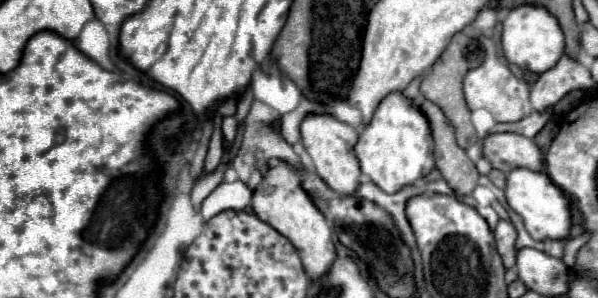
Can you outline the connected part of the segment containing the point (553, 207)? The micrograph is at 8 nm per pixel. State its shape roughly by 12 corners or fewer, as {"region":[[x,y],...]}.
{"region":[[546,172],[506,176],[508,206],[534,240],[566,240],[570,198]]}

